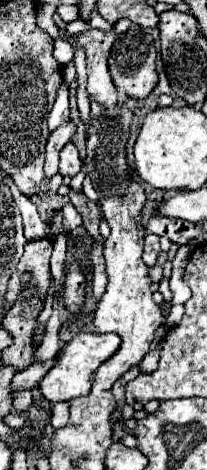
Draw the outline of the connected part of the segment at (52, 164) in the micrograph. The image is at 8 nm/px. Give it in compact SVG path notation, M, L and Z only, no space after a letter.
M70 121L50 133L48 143L46 143L46 163L44 163L44 177L46 179L50 179L58 173L58 153L72 139L74 131L76 131L76 125Z

